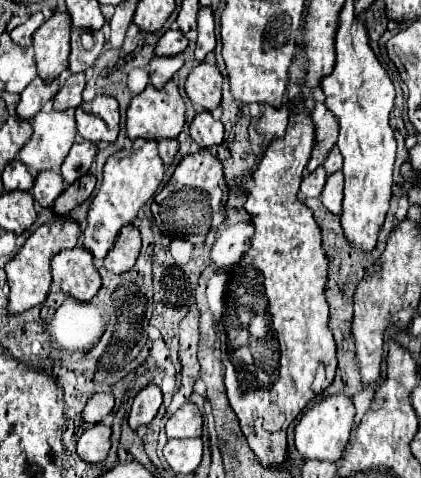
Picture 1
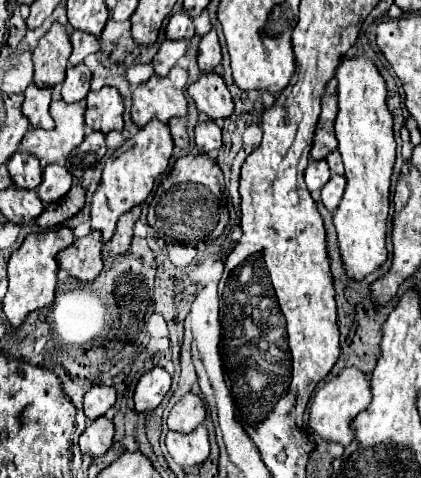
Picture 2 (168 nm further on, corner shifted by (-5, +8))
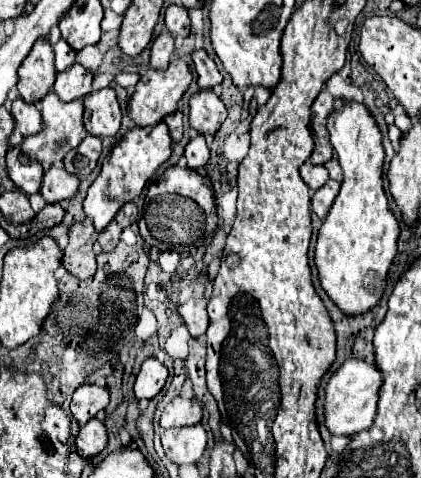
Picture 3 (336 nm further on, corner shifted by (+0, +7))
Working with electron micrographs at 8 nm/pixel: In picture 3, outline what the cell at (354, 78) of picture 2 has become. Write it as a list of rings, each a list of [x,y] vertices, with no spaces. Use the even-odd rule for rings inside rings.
[[[347,99],[341,109],[335,109],[327,123],[331,145],[337,153],[339,165],[343,169],[343,183],[341,191],[329,209],[323,227],[319,229],[317,245],[315,245],[315,265],[319,269],[321,287],[329,293],[329,297],[349,315],[365,313],[383,295],[385,289],[385,277],[391,267],[391,261],[397,253],[397,237],[399,237],[399,223],[393,217],[385,191],[383,191],[383,161],[385,161],[385,149],[381,145],[381,131],[367,109],[365,103],[359,103],[355,99]]]

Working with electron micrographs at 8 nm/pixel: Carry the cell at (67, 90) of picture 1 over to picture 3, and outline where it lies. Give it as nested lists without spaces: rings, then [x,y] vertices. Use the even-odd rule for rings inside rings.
[[[73,63],[69,69],[57,73],[53,89],[61,101],[75,101],[91,93],[91,79],[93,73],[89,69],[85,69],[81,63]]]

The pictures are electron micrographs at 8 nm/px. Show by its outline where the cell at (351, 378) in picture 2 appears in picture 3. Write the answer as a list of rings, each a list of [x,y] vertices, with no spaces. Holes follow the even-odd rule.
[[[351,359],[345,361],[333,377],[327,381],[325,387],[325,403],[323,403],[323,413],[325,413],[325,425],[331,431],[331,435],[355,435],[359,431],[365,431],[373,425],[375,411],[377,411],[377,389],[381,387],[381,373],[375,367],[375,363]]]

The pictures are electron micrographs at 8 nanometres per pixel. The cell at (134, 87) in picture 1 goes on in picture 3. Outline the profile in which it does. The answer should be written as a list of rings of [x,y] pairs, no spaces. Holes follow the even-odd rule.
[[[119,73],[119,75],[115,77],[115,81],[117,81],[121,87],[125,87],[125,89],[133,89],[133,87],[137,85],[137,81],[139,81],[139,73]]]

